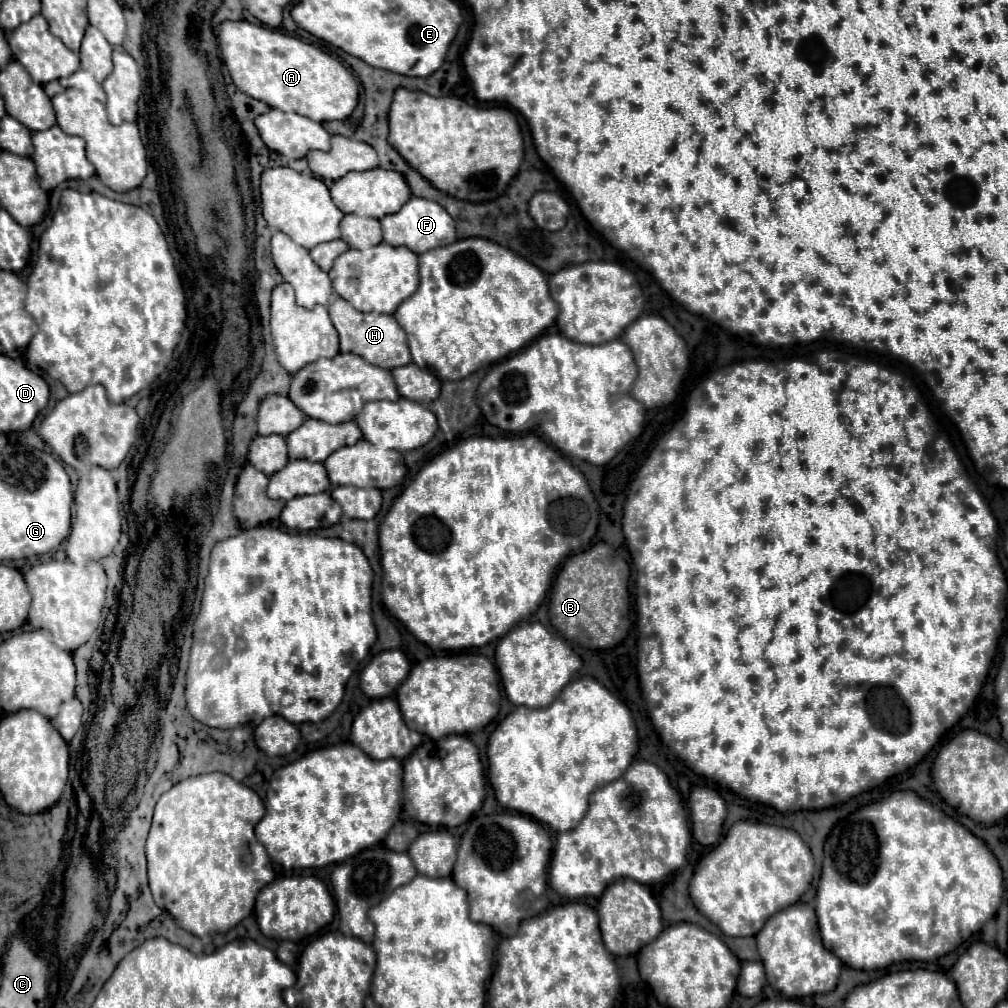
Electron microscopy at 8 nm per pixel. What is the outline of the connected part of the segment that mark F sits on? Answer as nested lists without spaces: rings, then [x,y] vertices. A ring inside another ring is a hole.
[[[412,196],[398,212],[388,214],[380,220],[384,242],[390,246],[404,246],[410,248],[416,254],[422,254],[426,250],[434,250],[438,246],[448,246],[456,240],[456,224],[452,216],[438,204],[426,198]]]

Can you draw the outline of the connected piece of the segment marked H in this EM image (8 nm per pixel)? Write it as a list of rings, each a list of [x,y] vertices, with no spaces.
[[[336,298],[328,306],[328,312],[330,312],[334,328],[340,334],[340,352],[358,354],[366,362],[380,366],[384,370],[392,370],[392,368],[410,364],[410,348],[408,348],[406,332],[398,326],[398,322],[392,314],[376,314],[376,312],[364,314],[364,312],[358,312],[354,306],[350,306],[342,298]]]

